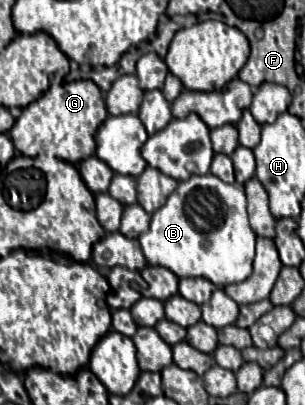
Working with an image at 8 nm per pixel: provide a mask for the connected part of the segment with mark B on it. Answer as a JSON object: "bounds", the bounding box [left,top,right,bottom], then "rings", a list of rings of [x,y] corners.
{"bounds":[138,174,256,286],"rings":[[[214,174],[190,176],[188,180],[180,182],[178,188],[168,196],[164,206],[160,206],[156,212],[152,212],[150,228],[138,240],[140,240],[142,252],[148,260],[148,264],[164,266],[164,268],[172,270],[178,278],[202,276],[202,278],[208,278],[210,282],[214,282],[216,286],[226,286],[232,282],[246,280],[252,272],[256,234],[248,224],[244,190],[236,188],[234,184],[222,182]]]}

